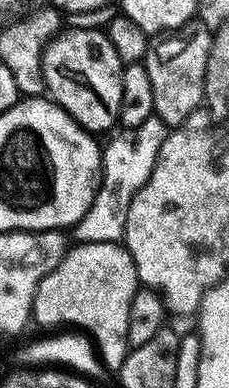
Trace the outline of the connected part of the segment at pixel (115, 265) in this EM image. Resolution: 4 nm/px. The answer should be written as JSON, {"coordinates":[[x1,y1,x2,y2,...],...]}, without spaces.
{"coordinates":[[82,242,70,245,63,260,43,276,33,297,34,323,53,328,76,328,91,339,105,364,106,371,120,371,131,347,127,340,127,324,131,300,139,283,135,260,124,245,115,242]]}

